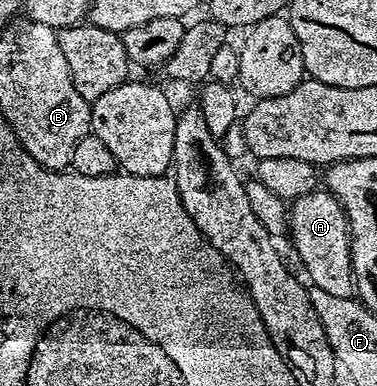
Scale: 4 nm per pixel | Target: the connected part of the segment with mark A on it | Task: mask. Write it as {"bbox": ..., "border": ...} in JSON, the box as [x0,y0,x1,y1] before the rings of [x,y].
{"bbox":[288,187,355,297],"border":[[[318,187],[313,191],[293,198],[288,205],[288,238],[294,244],[294,253],[298,256],[300,264],[306,268],[310,276],[309,284],[329,295],[342,297],[355,296],[354,272],[350,262],[350,222],[346,219],[346,213],[340,207],[340,203],[325,188]]]}

